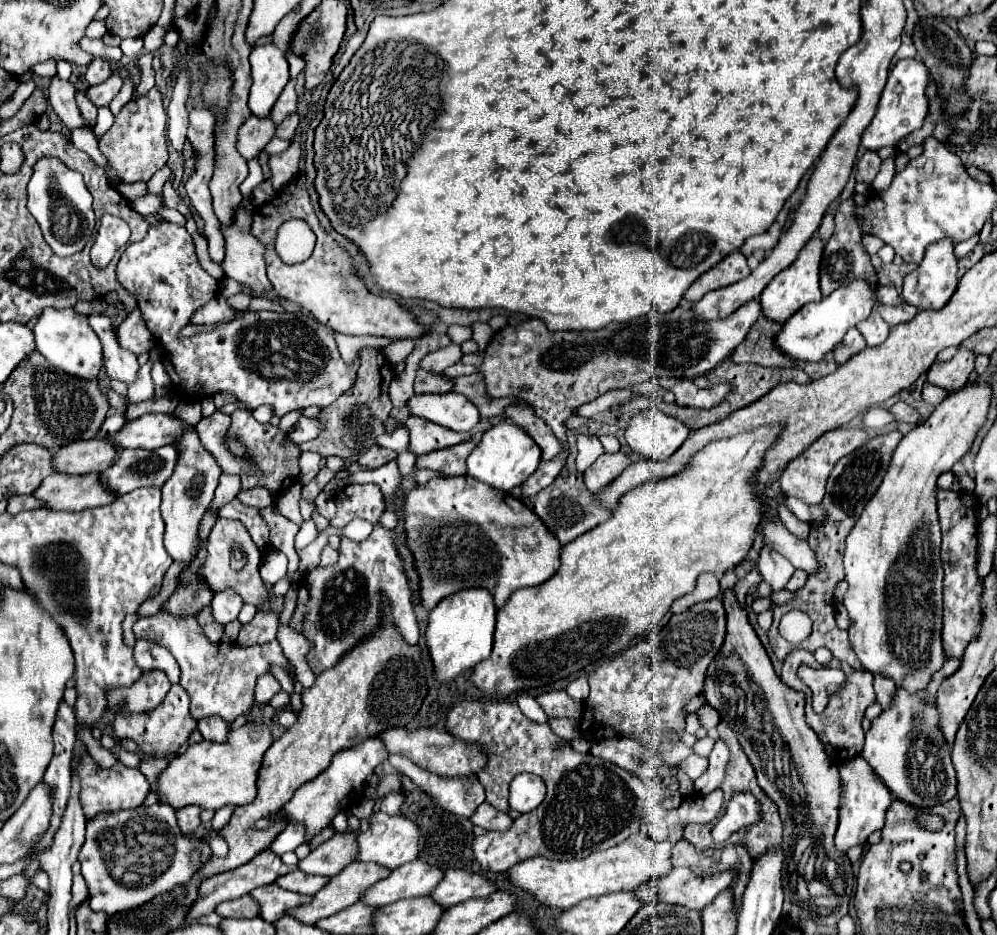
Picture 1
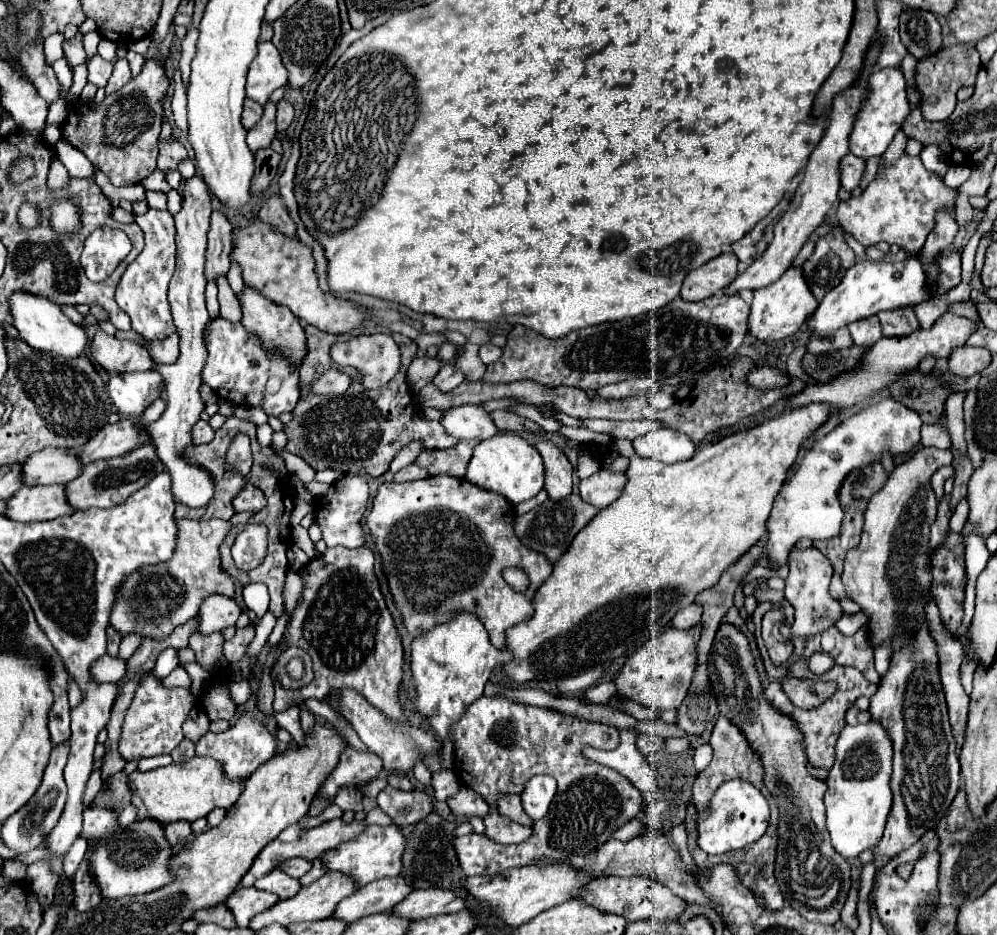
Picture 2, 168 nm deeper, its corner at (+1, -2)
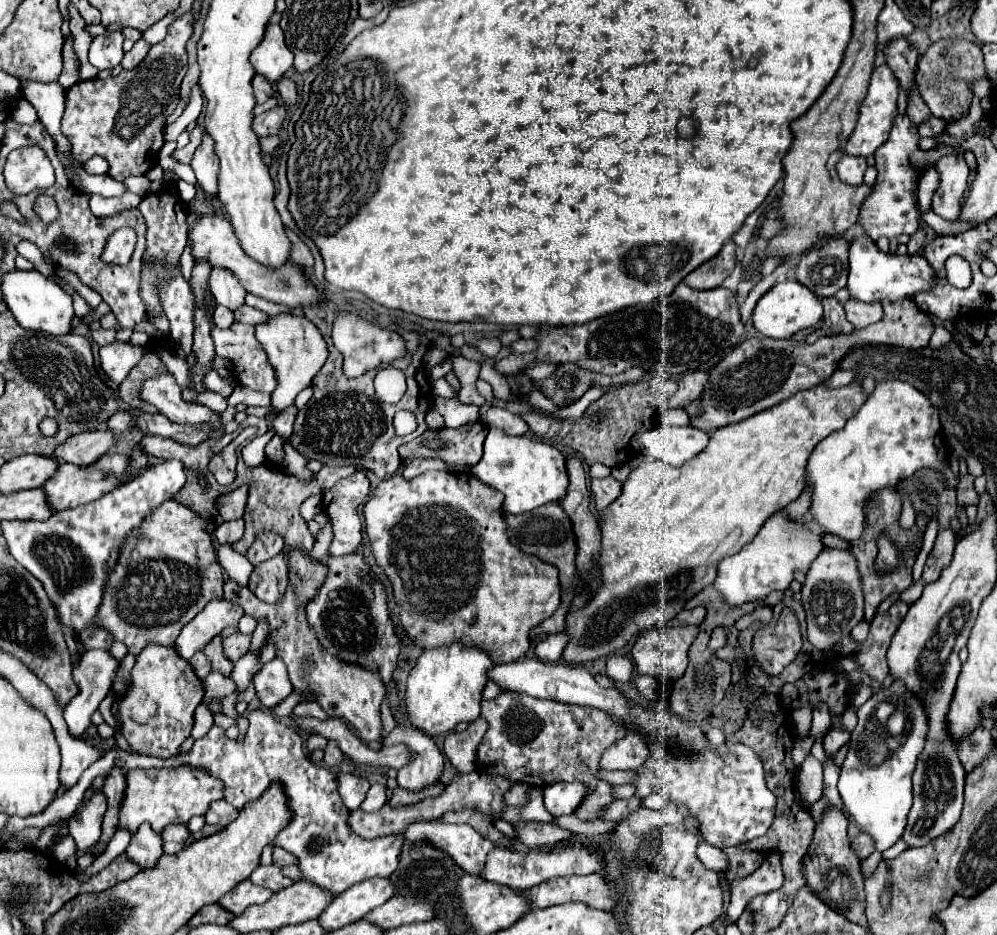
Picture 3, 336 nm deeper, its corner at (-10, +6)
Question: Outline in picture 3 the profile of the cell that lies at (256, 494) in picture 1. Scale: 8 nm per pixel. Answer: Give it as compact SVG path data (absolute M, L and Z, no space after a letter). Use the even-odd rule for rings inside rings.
M241 485L231 493L225 493L219 501L219 513L225 521L231 519L241 519L243 517L243 509L247 505L247 497L249 497L249 485Z

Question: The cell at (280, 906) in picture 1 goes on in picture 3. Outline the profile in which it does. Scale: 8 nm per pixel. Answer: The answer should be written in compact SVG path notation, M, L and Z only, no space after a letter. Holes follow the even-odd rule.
M243 881L239 883L233 891L229 891L227 895L223 895L223 899L219 901L219 905L225 905L227 911L231 911L233 915L241 915L247 907L251 905L263 905L273 897L271 889L259 887L251 881Z

